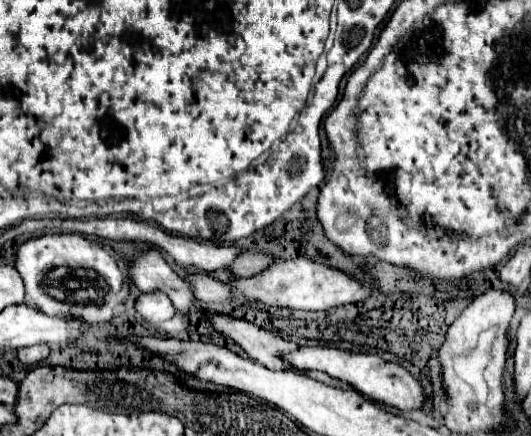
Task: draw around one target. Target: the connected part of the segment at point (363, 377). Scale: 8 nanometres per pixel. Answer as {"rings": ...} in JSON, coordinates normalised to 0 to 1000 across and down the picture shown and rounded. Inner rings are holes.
{"rings":[[[563,791],[556,805],[544,805],[533,814],[533,828],[544,833],[559,851],[608,851],[623,869],[646,874],[672,892],[680,906],[695,911],[706,924],[721,924],[733,933],[751,938],[755,947],[770,947],[778,938],[793,938],[804,920],[804,901],[789,869],[782,869],[763,842],[748,833],[721,828],[714,814],[691,814],[691,810],[661,810],[616,791]]]}

